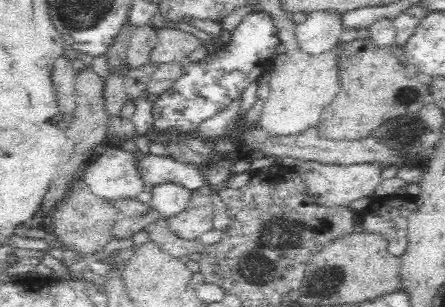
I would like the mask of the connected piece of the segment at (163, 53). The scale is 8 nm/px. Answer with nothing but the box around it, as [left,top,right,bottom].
[150,28,203,65]

